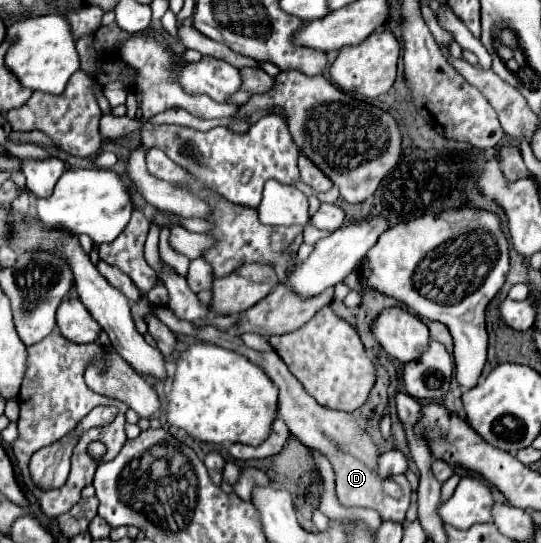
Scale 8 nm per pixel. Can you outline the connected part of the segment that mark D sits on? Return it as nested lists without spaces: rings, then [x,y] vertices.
[[[158,306],[156,308],[158,318],[176,334],[188,334],[188,336],[196,336],[204,342],[216,344],[216,346],[224,346],[230,350],[236,350],[240,354],[244,354],[246,358],[250,358],[252,362],[260,364],[266,374],[272,378],[272,382],[278,386],[280,390],[280,408],[278,408],[278,416],[286,422],[286,426],[290,428],[292,436],[296,436],[304,446],[308,448],[318,448],[322,450],[333,466],[336,474],[336,492],[338,498],[344,506],[364,506],[364,508],[374,508],[382,514],[384,520],[394,520],[394,522],[402,522],[406,516],[406,510],[410,506],[410,496],[412,496],[412,488],[406,480],[404,474],[398,476],[390,476],[390,478],[382,478],[378,476],[378,456],[380,450],[369,438],[369,435],[358,428],[358,422],[354,420],[352,414],[342,412],[342,410],[332,410],[326,406],[320,406],[304,388],[302,384],[290,374],[290,370],[286,368],[286,364],[280,360],[280,356],[272,350],[272,352],[258,352],[248,348],[240,336],[234,336],[234,332],[222,332],[214,326],[204,326],[204,328],[196,328],[190,322],[178,320],[166,306]]]

